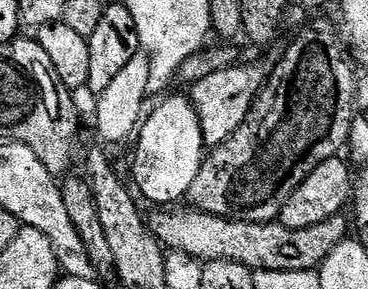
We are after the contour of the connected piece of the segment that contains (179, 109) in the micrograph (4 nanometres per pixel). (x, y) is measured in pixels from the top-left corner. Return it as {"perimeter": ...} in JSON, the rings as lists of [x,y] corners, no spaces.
{"perimeter":[[[170,97],[162,101],[154,110],[149,110],[148,116],[141,122],[140,132],[137,134],[138,146],[134,149],[134,181],[138,189],[150,201],[155,201],[160,207],[170,207],[173,201],[178,201],[189,194],[192,183],[200,171],[204,160],[204,134],[198,118],[198,112],[194,110],[193,100],[186,97]]]}

